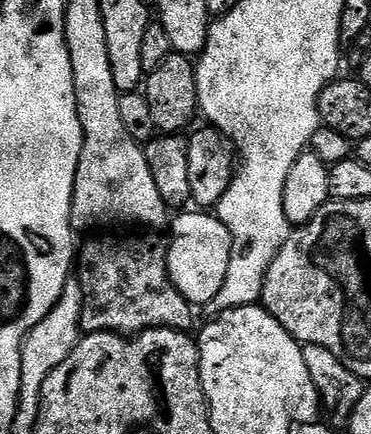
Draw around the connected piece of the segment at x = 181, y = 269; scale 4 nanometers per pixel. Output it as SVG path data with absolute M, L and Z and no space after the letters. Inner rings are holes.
M205 210L189 211L174 215L177 217L171 220L173 241L167 244L169 277L190 306L208 306L227 279L227 266L231 263L231 234L216 214Z

